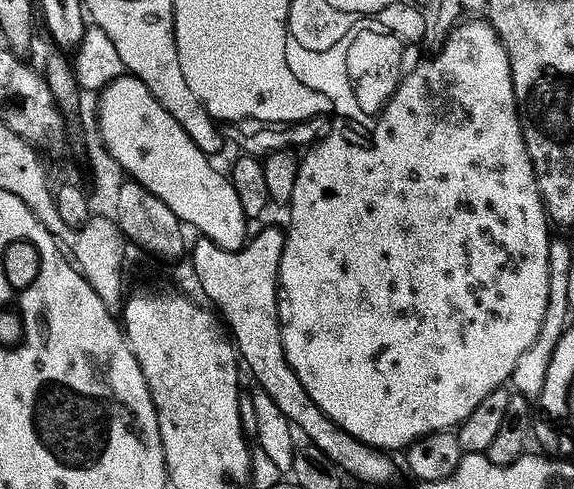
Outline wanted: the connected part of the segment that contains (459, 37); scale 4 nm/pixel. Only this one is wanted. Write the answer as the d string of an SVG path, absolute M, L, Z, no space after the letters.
M483 18L468 19L450 29L448 36L451 37L444 42L443 49L432 60L430 58L424 59L418 68L403 77L401 85L392 94L391 100L385 105L382 115L374 125L375 133L371 136L371 145L348 144L343 136L327 134L322 137L321 143L314 149L316 152L307 161L303 160L299 164L296 192L289 205L291 232L286 233L287 245L279 263L278 295L285 305L285 315L282 317L283 349L287 355L289 366L297 374L301 386L305 386L307 397L323 411L328 419L332 420L341 430L348 432L353 438L360 440L365 446L388 454L396 454L395 452L399 451L402 453L410 448L416 440L425 438L434 432L450 432L466 422L478 410L481 402L485 402L485 398L489 398L489 394L493 394L510 381L513 370L517 366L517 362L521 362L521 356L525 354L525 350L529 350L529 346L533 346L533 342L537 342L537 334L541 334L541 326L545 322L545 310L549 310L549 254L552 241L552 237L547 236L549 217L547 207L543 205L543 195L539 193L533 162L529 158L529 150L525 146L523 123L519 121L519 103L515 101L513 70L509 62L507 47L503 45L503 40L497 34L495 27Z

